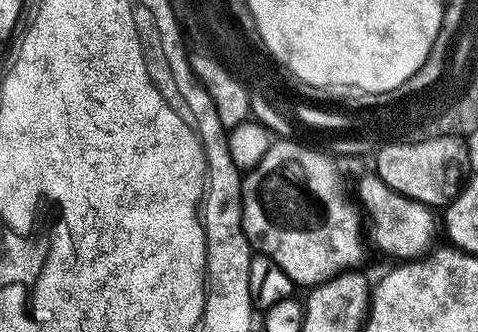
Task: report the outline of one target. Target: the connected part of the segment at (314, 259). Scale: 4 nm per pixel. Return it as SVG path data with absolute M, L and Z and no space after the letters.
M277 139L274 140L273 145L267 151L267 155L263 155L263 159L254 169L248 170L244 174L241 183L241 210L243 211L243 227L245 228L245 234L249 240L250 246L257 253L265 253L271 259L275 259L275 263L279 263L279 267L283 267L283 271L287 271L287 275L293 281L294 286L312 287L323 283L327 279L331 279L335 275L346 271L353 271L358 268L357 265L365 257L365 245L361 242L361 219L363 223L363 217L357 214L359 212L359 205L356 200L353 201L349 198L349 193L345 190L345 181L341 178L341 173L337 170L337 165L332 156L328 152L319 151L319 153L305 148L299 144L293 142L293 139Z

